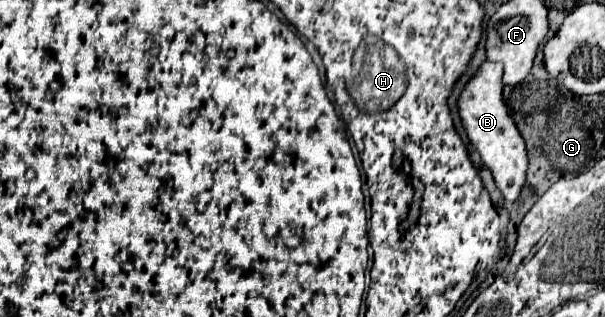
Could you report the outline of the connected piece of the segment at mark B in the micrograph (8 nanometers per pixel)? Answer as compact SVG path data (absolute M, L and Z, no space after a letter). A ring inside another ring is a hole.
M486 61L480 67L480 71L470 79L470 83L464 87L458 101L458 109L472 145L478 149L484 165L494 175L496 187L502 191L506 201L516 201L526 183L528 155L526 155L526 143L504 105L502 73L504 69L500 63Z

